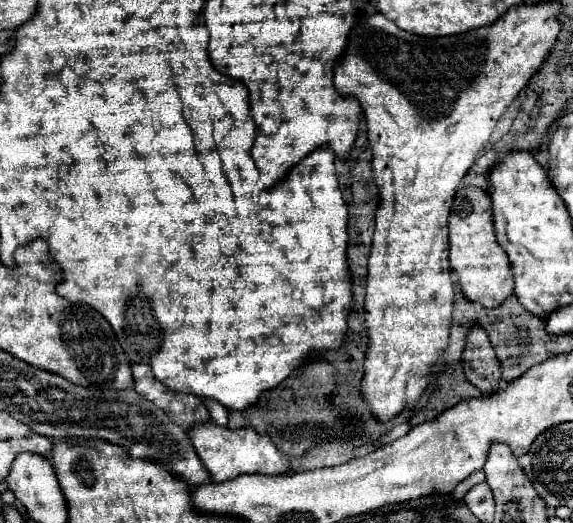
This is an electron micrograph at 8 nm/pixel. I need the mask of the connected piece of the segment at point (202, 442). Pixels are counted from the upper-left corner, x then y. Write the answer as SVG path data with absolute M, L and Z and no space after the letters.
M212 421L194 425L190 431L190 441L212 475L212 481L228 481L244 473L264 473L264 475L286 475L290 471L290 461L280 453L268 435L260 435L254 429L228 429L218 427Z

